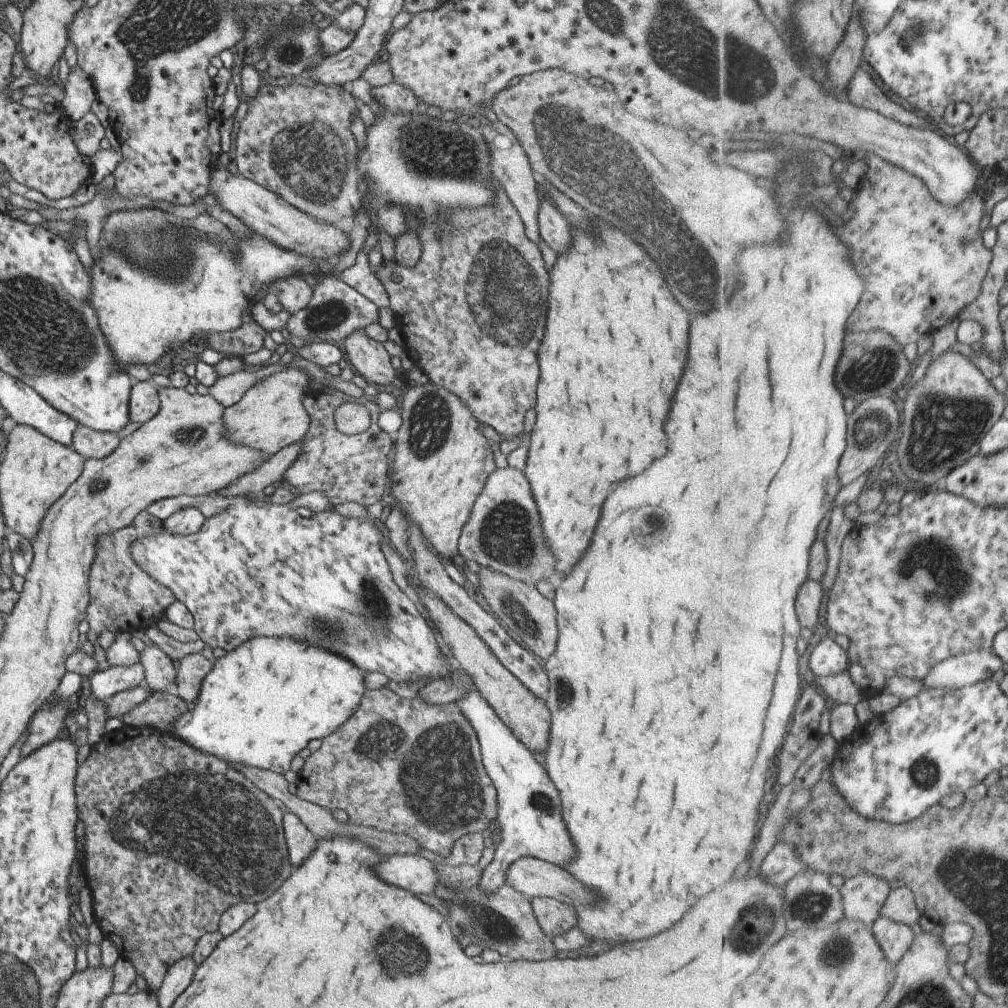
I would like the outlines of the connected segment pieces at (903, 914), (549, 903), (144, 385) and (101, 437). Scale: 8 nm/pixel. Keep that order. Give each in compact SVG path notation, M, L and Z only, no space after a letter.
M907 887L892 889L888 901L885 903L883 916L908 924L910 927L915 923L922 923L925 919L915 892Z
M533 897L529 901L537 924L548 937L565 934L571 926L575 926L577 918L571 906L551 897Z
M150 380L133 384L128 396L129 422L141 424L153 418L160 405L157 391L156 385Z
M78 424L72 434L71 447L85 459L100 459L111 454L119 440L117 433L96 431Z

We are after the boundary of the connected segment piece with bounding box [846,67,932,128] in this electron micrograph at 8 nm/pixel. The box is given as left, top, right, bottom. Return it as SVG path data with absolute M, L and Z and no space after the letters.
M861 67L855 71L846 90L848 91L847 97L855 106L877 111L887 118L906 125L932 127L927 117L919 114L917 110L907 110L901 104L887 98L887 94L881 88L877 88L869 72L865 72Z

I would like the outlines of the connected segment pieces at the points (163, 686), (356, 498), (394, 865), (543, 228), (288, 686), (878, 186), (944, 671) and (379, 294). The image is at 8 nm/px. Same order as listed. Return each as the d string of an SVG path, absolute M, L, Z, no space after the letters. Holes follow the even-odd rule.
M155 645L146 646L139 652L138 660L142 666L143 684L153 693L165 693L176 677L172 660Z
M331 391L329 394L321 392L315 396L305 395L302 398L302 405L309 417L308 432L311 432L317 442L317 448L321 450L319 456L307 456L307 440L309 433L305 433L300 440L300 451L296 454L294 462L282 474L281 480L285 480L289 486L293 486L299 495L307 493L322 493L333 507L341 503L357 503L367 507L375 502L387 501L383 494L385 482L389 478L389 458L393 450L393 442L390 435L381 431L377 425L377 418L381 409L375 401L366 395L359 398L350 397L341 391ZM344 402L353 402L366 406L370 412L370 425L365 432L356 435L344 435L334 427L334 410ZM337 458L337 460L327 460Z
M415 854L383 856L374 868L381 880L414 895L433 893L439 882L431 861Z
M538 196L537 222L541 238L557 255L570 243L571 228L559 209L545 196Z
M255 637L242 642L233 650L227 651L224 656L217 659L211 670L202 680L197 700L191 705L187 712L176 718L174 728L169 732L173 737L181 739L184 743L207 755L216 756L225 764L232 766L233 763L245 765L246 767L257 767L263 770L270 770L277 774L283 774L290 770L291 759L298 752L305 748L309 740L313 738L325 738L349 718L353 711L359 706L360 700L366 691L363 685L362 670L355 666L348 658L337 654L335 651L324 649L317 645L308 645L305 641L295 640L293 637Z
M875 153L862 156L868 170L862 178L859 194L855 199L856 214L843 228L837 228L837 234L841 234L845 242L853 244L857 270L865 270L865 274L869 276L869 294L865 294L865 302L861 298L861 306L857 306L851 318L851 330L887 331L897 342L909 344L926 331L933 333L947 326L980 297L985 274L994 259L993 250L985 248L981 236L985 200L979 194L971 193L971 197L954 207L943 204L936 200L927 183L915 173L887 163ZM863 246L867 248L867 256L873 258L873 262L869 260L867 264L863 264Z
M992 648L968 652L937 664L922 683L925 689L959 690L989 680L1003 663Z
M363 246L356 253L356 259L352 266L344 269L338 274L338 279L347 286L362 294L367 300L370 300L379 309L380 307L391 310L389 306L388 293L381 286L381 283L375 278L375 275L369 270L367 255Z

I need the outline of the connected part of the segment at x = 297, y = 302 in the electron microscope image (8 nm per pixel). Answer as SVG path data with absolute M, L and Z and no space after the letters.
M289 275L273 284L268 292L275 294L282 309L288 311L291 316L301 310L312 297L312 283L305 276Z

